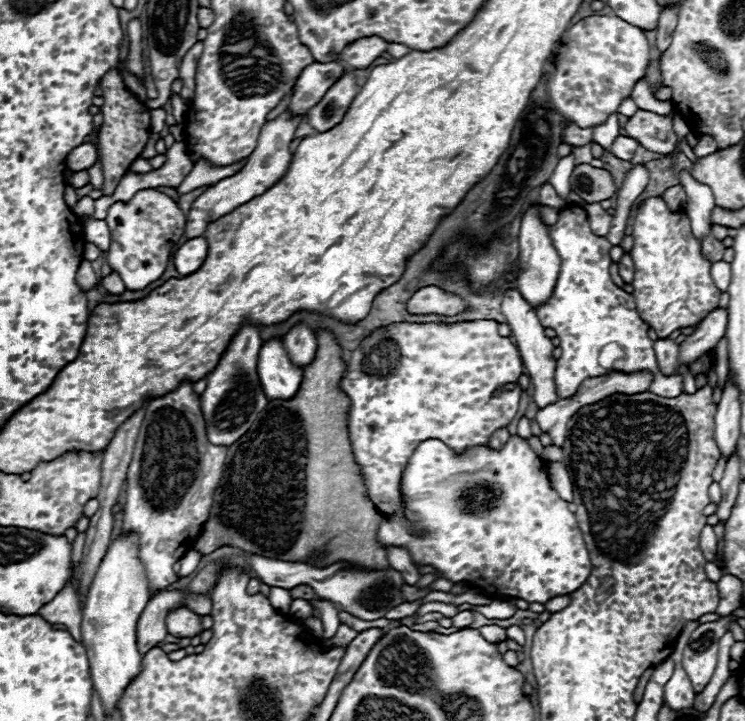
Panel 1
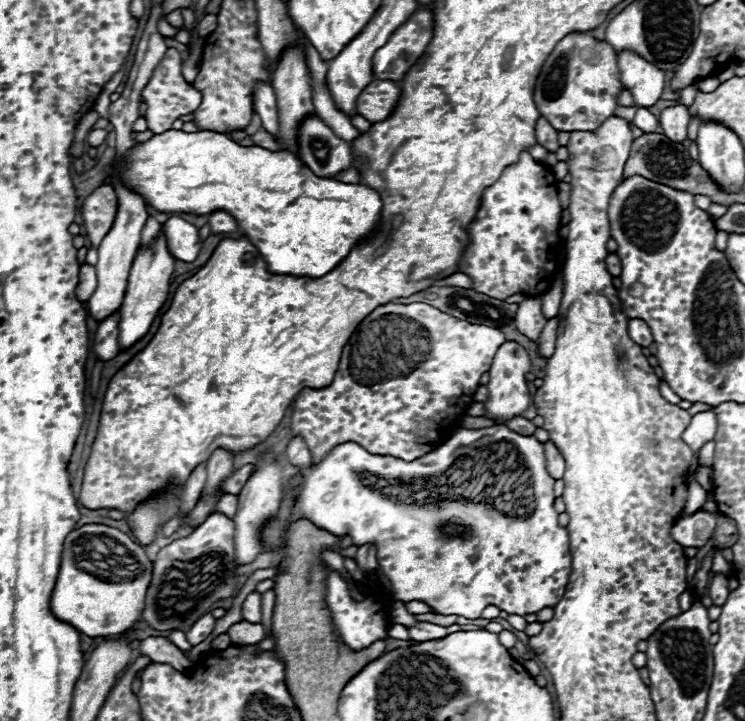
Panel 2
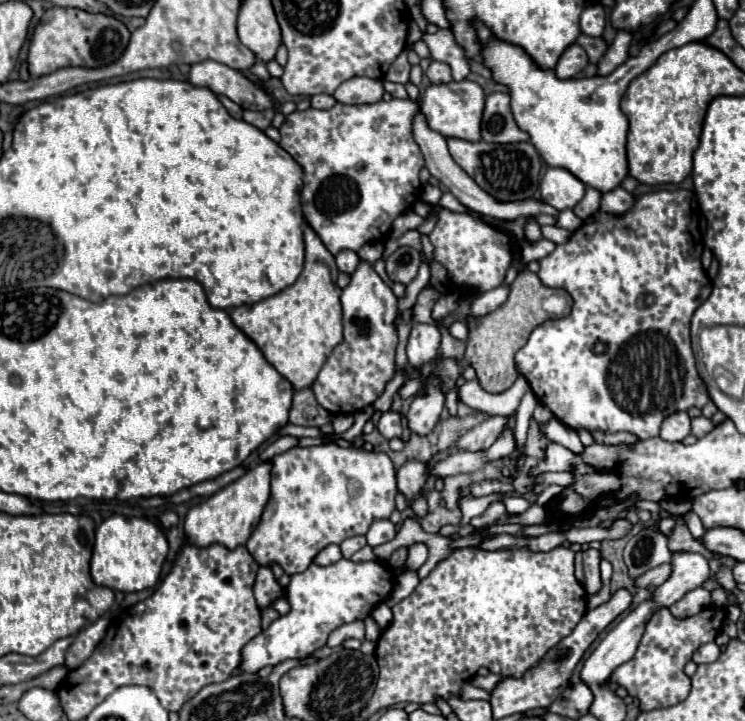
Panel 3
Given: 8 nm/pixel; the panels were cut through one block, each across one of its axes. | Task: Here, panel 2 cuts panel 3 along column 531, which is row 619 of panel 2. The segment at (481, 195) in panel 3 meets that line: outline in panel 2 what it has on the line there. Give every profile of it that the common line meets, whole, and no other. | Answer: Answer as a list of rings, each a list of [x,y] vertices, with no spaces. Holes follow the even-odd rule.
[[[206,614],[206,616],[202,616],[188,632],[186,632],[186,638],[188,638],[188,642],[192,644],[192,646],[196,646],[196,644],[200,644],[200,642],[204,642],[210,634],[212,634],[212,630],[214,630],[214,622],[216,622],[216,618],[212,616],[212,614]]]

